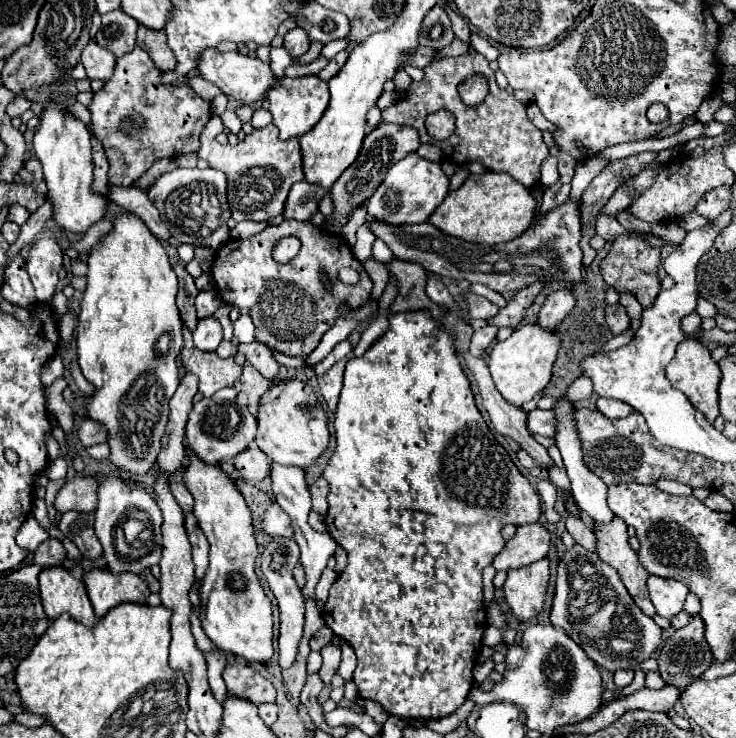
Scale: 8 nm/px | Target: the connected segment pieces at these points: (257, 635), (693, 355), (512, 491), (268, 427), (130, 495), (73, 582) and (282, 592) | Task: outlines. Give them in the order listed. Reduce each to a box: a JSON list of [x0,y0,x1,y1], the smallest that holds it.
[[184,450,274,664],[666,340,720,422],[324,310,540,720],[258,380,328,468],[94,476,162,574],[40,566,98,628],[260,538,304,670]]

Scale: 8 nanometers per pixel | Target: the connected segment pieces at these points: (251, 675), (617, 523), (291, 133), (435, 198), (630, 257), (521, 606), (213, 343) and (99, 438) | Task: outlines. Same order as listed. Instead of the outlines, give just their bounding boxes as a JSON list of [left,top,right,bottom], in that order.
[[224,662,276,706],[594,516,656,616],[268,76,330,140],[368,152,448,226],[600,236,660,308],[502,558,548,622],[194,318,222,350],[78,420,108,446]]

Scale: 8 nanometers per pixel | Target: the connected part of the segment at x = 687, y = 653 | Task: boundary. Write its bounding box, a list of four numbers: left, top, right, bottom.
[658,616,712,692]

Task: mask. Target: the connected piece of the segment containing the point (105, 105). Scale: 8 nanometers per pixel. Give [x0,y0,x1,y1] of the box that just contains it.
[88,46,212,186]

